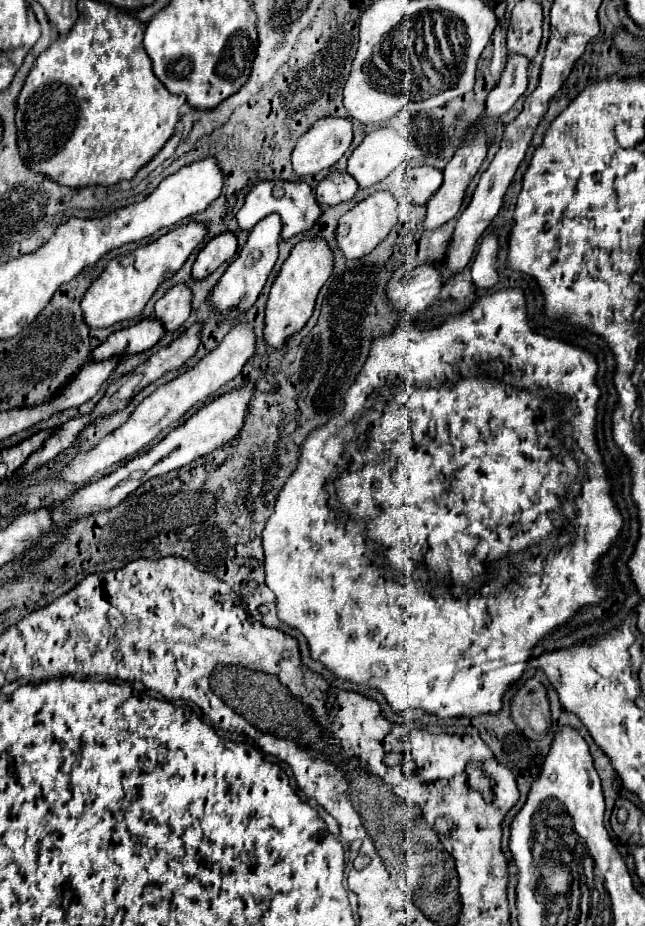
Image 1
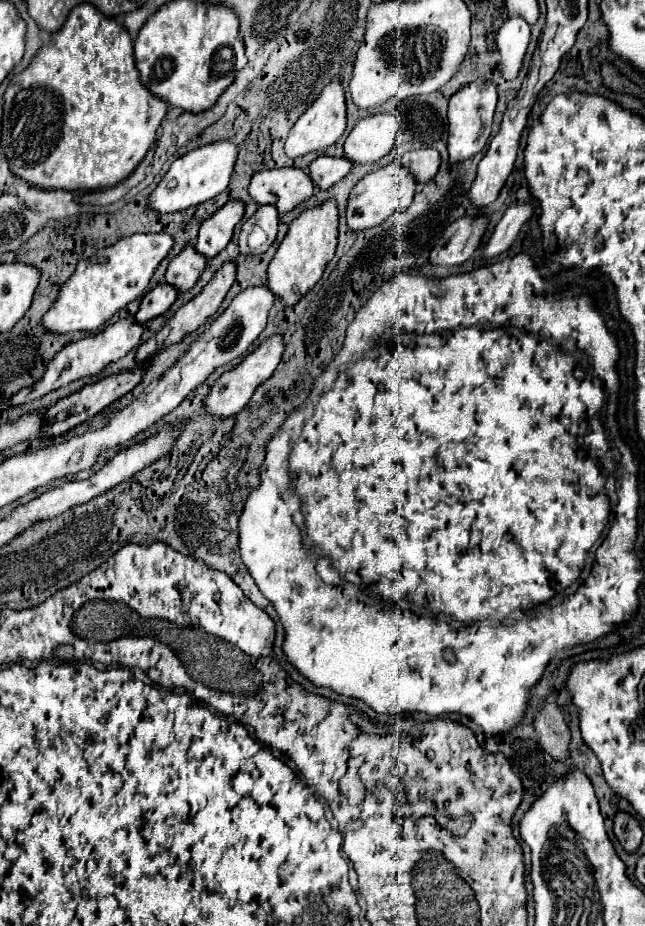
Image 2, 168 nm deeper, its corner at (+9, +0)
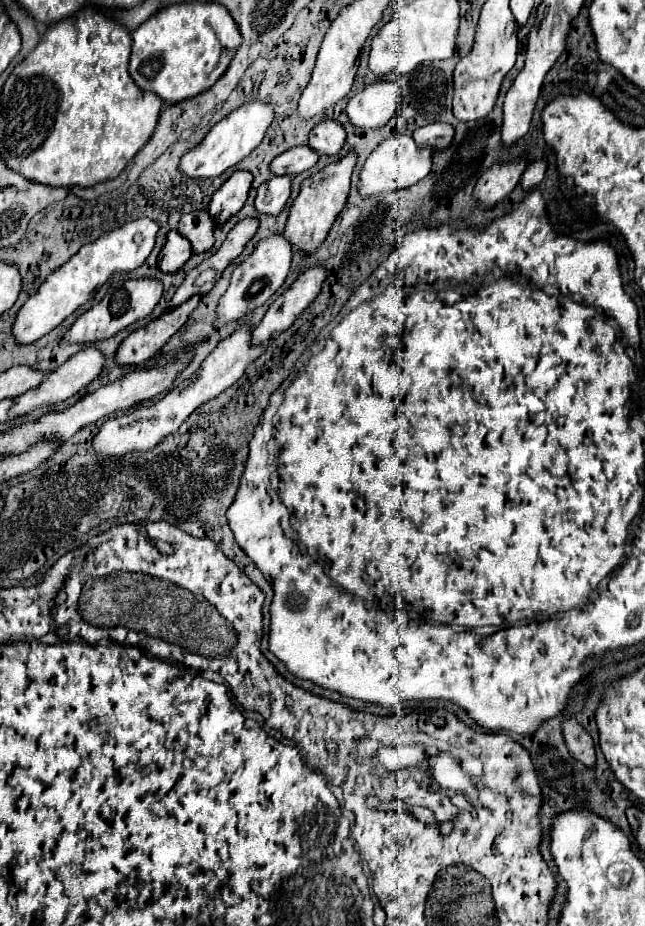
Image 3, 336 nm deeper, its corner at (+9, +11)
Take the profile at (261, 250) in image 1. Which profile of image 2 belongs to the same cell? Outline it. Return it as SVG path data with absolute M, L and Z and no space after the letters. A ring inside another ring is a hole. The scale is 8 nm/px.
M259 206L257 212L243 224L239 236L239 254L241 256L261 256L269 250L277 236L279 216L275 206Z

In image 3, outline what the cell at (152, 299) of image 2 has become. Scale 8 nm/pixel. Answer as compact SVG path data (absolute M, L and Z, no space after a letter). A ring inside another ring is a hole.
M177 229L167 233L167 241L165 247L159 253L159 267L163 273L175 273L181 269L181 265L191 257L193 249L191 249L191 241L187 241L187 237L179 235Z

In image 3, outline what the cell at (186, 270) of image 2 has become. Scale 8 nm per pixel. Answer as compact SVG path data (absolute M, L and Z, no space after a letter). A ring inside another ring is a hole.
M207 209L185 213L179 221L177 231L191 241L193 253L209 251L215 243L215 223L211 221L211 215L207 213Z

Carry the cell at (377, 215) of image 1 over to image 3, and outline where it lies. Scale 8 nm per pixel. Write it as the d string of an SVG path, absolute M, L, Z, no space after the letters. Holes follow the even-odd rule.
M391 135L385 139L379 147L373 149L373 153L367 157L363 169L361 169L361 189L359 193L363 197L387 193L393 189L405 189L421 181L431 171L433 149L431 147L419 147L411 135Z

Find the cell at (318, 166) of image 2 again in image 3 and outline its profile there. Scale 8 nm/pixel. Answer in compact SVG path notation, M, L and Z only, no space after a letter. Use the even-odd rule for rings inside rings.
M323 119L309 133L309 145L321 155L337 155L345 143L345 129L335 119Z

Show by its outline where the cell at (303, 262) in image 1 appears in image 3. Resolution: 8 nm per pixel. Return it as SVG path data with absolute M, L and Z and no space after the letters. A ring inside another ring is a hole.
M349 151L345 157L329 163L327 167L323 167L321 171L313 173L309 179L303 181L301 193L291 205L289 221L287 221L285 231L283 231L287 235L287 239L293 243L293 249L315 251L325 241L333 221L337 219L337 215L341 213L341 209L343 209L343 205L347 201L355 161L357 161L357 153Z

